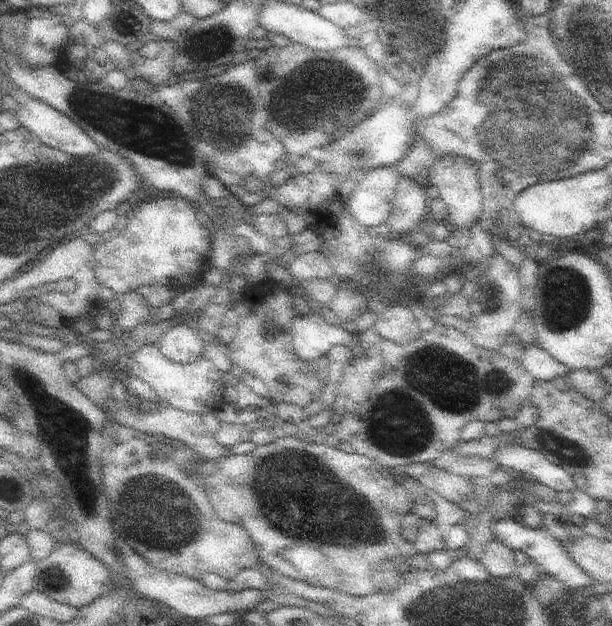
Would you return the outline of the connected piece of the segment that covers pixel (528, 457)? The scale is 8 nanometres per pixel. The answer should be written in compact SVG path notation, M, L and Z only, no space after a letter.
M521 444L499 446L493 460L526 481L533 478L559 492L573 493L576 490L574 479L563 468L547 460L540 452Z

